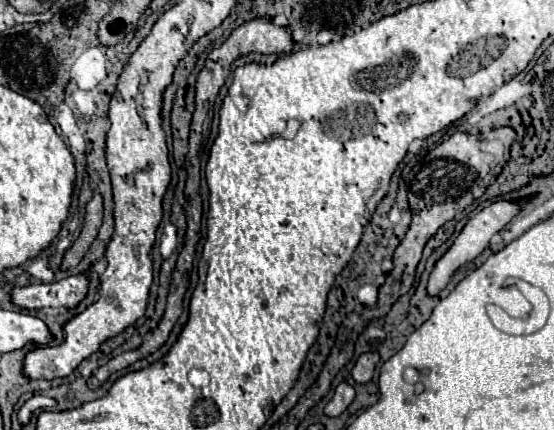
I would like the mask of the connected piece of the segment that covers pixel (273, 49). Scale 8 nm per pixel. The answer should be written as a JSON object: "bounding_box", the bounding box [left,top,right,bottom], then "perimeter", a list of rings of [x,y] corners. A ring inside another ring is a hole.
{"bounding_box":[206,20,292,66],"perimeter":[[[252,20],[238,26],[230,38],[206,58],[208,66],[230,66],[236,58],[248,54],[290,54],[292,38],[286,28],[274,26],[270,20]]]}

